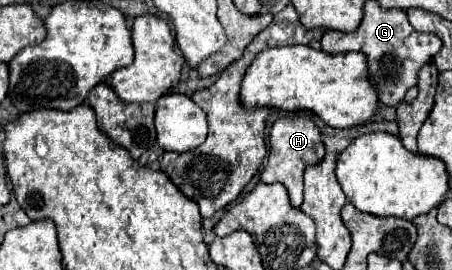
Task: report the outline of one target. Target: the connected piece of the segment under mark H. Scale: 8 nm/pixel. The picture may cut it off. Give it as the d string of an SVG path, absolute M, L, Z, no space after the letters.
M279 117L269 133L269 159L261 173L261 183L281 183L289 191L293 207L303 203L303 173L307 165L317 165L325 157L325 147L321 143L321 133L317 125L307 117Z

